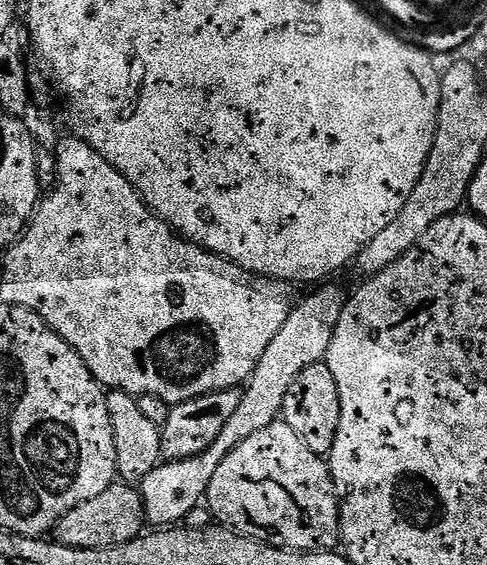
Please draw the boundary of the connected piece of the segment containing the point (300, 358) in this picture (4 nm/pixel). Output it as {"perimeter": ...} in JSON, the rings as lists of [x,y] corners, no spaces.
{"perimeter":[[[327,282],[311,290],[316,292],[309,293],[300,304],[298,301],[292,307],[281,330],[277,330],[277,338],[269,342],[269,350],[261,354],[261,362],[257,362],[254,374],[242,389],[243,397],[236,411],[225,422],[213,444],[191,458],[160,463],[142,480],[143,510],[150,523],[152,520],[156,527],[167,528],[184,521],[189,510],[198,507],[204,499],[214,471],[233,449],[249,435],[276,423],[282,413],[285,394],[289,394],[289,386],[293,386],[293,378],[297,378],[305,366],[313,366],[326,357],[333,330],[348,301],[345,292],[343,296],[342,290],[331,283],[335,282]]]}

